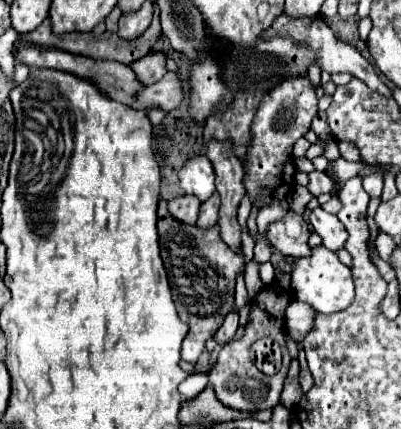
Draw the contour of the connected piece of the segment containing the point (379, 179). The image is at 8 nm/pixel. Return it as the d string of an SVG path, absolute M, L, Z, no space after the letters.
M371 173L363 177L363 187L371 197L381 197L383 193L383 175L379 173Z

